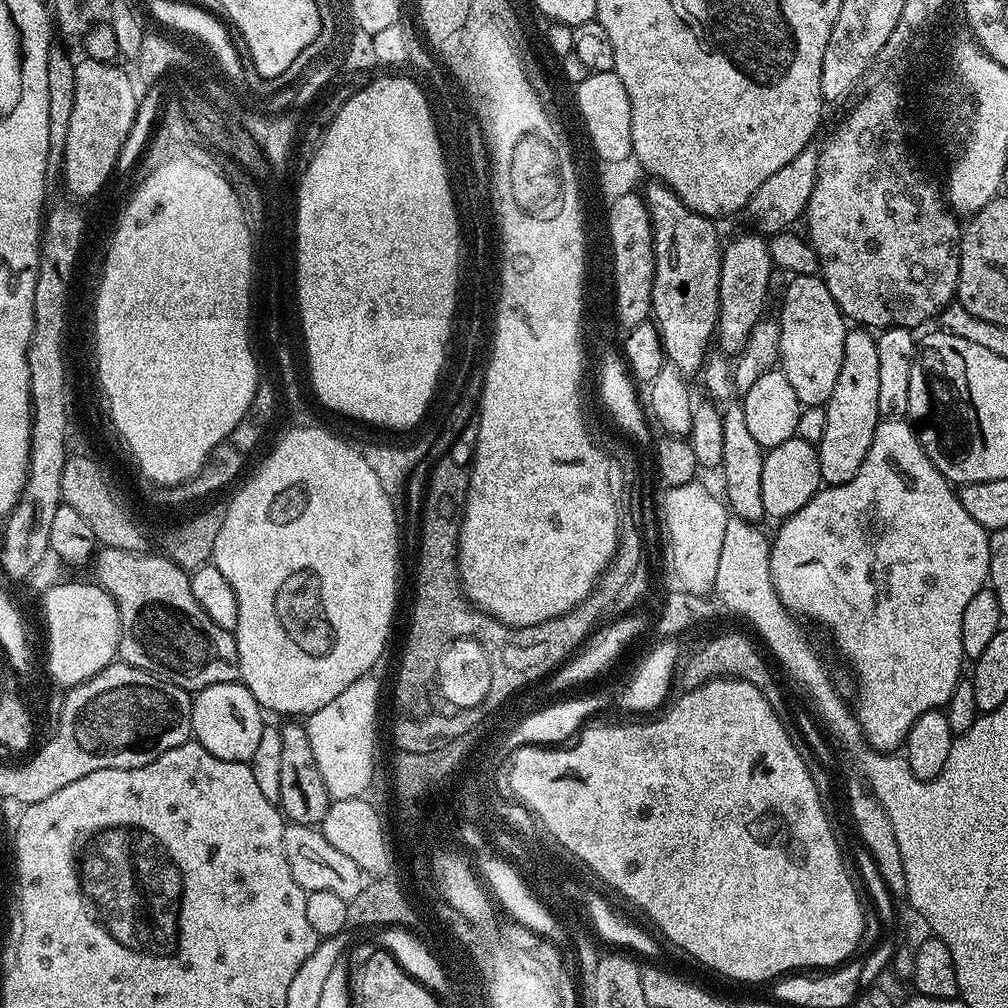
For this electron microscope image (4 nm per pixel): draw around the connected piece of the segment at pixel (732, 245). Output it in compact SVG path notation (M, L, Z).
M752 232L734 237L729 244L727 241L720 257L720 313L716 319L716 331L718 344L720 340L719 351L729 358L739 356L750 338L750 330L754 330L754 326L765 315L764 303L768 300L768 283L772 280L772 272L774 273L769 241L763 235Z

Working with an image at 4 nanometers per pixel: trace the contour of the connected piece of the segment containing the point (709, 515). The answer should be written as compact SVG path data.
M699 481L669 487L664 496L664 524L668 530L670 562L679 589L686 593L706 596L714 589L718 574L722 539L730 512L723 499L712 494Z

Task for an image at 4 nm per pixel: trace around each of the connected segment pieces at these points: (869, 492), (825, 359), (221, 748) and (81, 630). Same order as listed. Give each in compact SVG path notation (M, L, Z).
M884 418L874 430L874 442L870 442L870 450L866 454L866 462L858 466L858 474L850 478L850 482L830 484L821 487L819 492L802 506L793 516L785 516L779 521L780 529L770 540L772 553L770 554L770 578L778 598L785 608L797 617L809 616L817 620L822 627L828 628L836 648L848 659L852 672L856 675L856 706L854 715L856 723L868 745L878 752L895 753L903 745L908 736L910 726L922 718L922 714L943 709L950 694L954 694L954 686L962 679L960 667L966 664L966 657L962 650L962 614L966 611L966 602L978 594L988 584L990 570L990 532L974 522L970 514L966 514L957 491L948 479L930 462L924 453L916 429L907 419Z
M793 275L792 280L784 288L784 301L780 304L780 358L779 371L783 372L786 382L794 386L794 394L798 394L801 405L827 404L830 394L834 394L834 382L838 382L838 370L842 370L842 350L846 346L846 334L850 331L846 317L839 306L830 298L830 290L826 290L826 282L819 275Z
M215 684L192 696L192 736L210 754L227 760L251 761L266 727L265 713L245 684Z
M57 582L43 589L40 612L44 615L44 632L48 635L47 679L67 690L94 678L94 674L117 659L120 651L120 615L114 598L99 584L64 583Z

